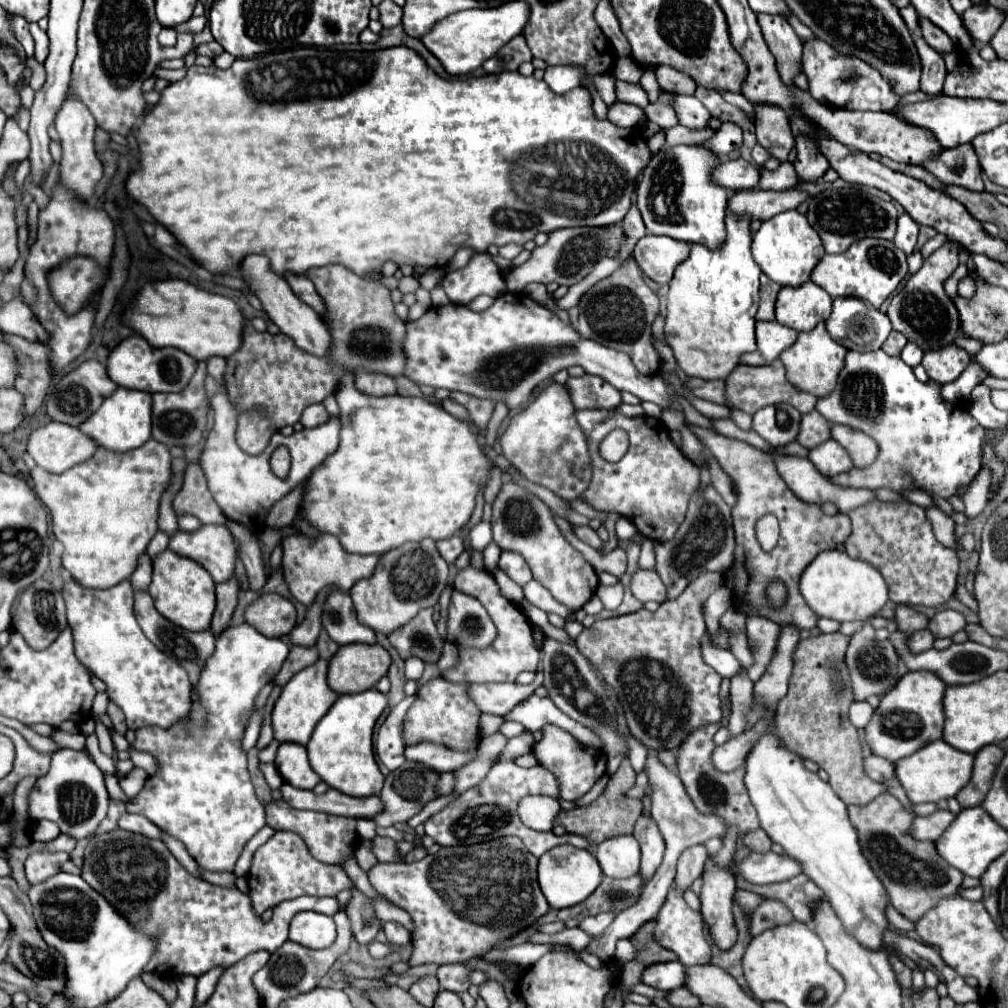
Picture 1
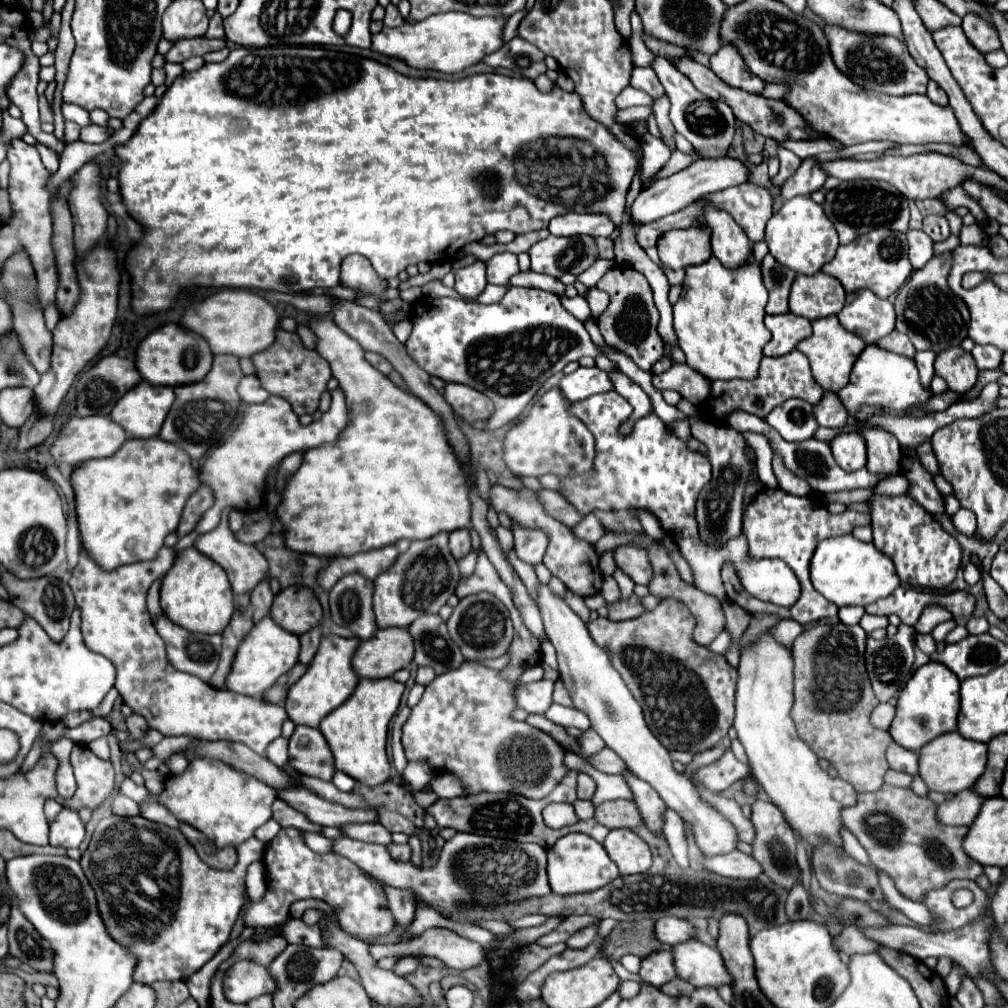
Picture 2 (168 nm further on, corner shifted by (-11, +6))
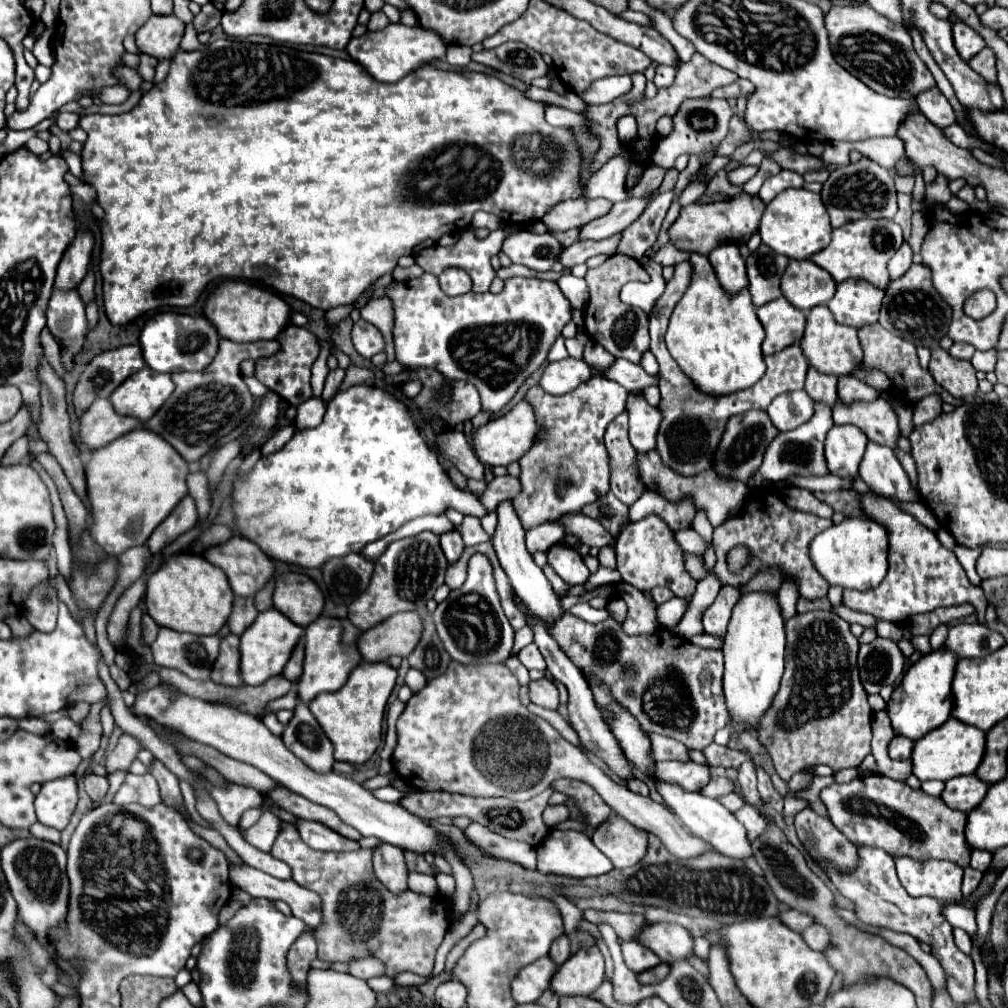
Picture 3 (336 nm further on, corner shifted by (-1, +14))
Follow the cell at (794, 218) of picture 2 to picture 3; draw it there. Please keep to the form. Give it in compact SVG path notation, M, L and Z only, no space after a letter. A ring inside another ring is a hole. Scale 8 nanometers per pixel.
M788 188L778 194L764 210L758 232L762 242L770 246L774 252L788 256L792 260L808 260L812 254L820 252L830 244L832 228L828 220L828 212L820 200L820 194L808 192L806 188Z

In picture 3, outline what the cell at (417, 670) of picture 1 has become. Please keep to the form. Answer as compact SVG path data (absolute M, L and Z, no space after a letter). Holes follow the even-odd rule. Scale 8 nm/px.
M410 668L410 670L408 670L408 674L406 674L406 684L410 686L410 690L412 690L412 692L418 692L418 690L422 690L422 688L424 688L424 684L426 684L426 676L424 676L420 670Z

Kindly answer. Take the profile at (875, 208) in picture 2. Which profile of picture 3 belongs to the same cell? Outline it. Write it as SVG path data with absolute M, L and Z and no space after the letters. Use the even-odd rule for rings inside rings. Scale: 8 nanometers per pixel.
M862 158L860 162L832 170L830 178L824 182L820 196L822 196L822 202L828 210L828 214L830 214L832 228L840 228L850 220L862 220L862 218L888 218L888 220L892 220L898 212L892 172L882 168L880 164L872 162L870 158Z

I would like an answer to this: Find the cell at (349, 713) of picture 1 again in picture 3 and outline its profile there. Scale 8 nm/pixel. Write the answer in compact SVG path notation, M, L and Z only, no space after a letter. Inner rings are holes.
M364 662L358 668L354 668L350 680L346 682L346 688L332 694L322 694L318 696L318 700L312 700L308 704L310 712L322 726L324 734L334 744L336 760L350 764L364 764L372 758L382 740L380 736L382 736L384 708L394 684L396 684L396 670L390 668L386 662L374 662L374 664Z

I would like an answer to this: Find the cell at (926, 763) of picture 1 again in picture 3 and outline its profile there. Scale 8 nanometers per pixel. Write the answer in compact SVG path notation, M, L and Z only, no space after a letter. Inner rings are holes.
M948 718L942 726L928 732L922 740L918 740L914 744L914 752L912 752L914 770L912 772L922 782L924 780L942 780L942 782L946 782L954 776L974 774L974 770L978 768L978 764L982 760L982 754L984 754L984 742L986 742L986 734L982 730Z

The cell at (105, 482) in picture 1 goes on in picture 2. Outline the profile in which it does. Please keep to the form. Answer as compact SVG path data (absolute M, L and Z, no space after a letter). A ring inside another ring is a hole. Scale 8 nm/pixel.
M156 436L148 440L128 440L114 456L80 464L80 468L72 474L72 484L76 490L76 514L82 546L98 566L104 570L114 570L122 564L152 560L158 554L164 538L176 530L182 508L190 494L200 486L200 480L186 452L178 444L164 442Z

